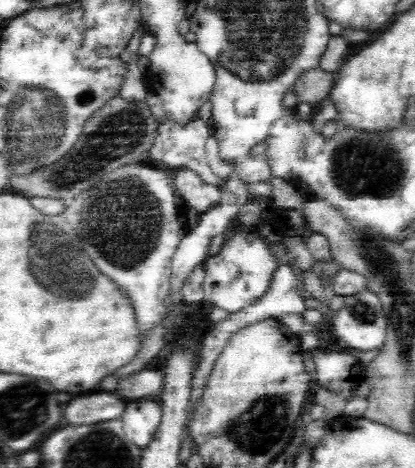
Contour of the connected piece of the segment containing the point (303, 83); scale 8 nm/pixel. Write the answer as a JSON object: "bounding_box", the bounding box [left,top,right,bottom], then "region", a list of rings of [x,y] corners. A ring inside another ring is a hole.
{"bounding_box":[289,67,334,106],"region":[[[320,67],[304,72],[289,88],[296,94],[299,102],[315,106],[329,95],[334,85],[334,76]]]}

